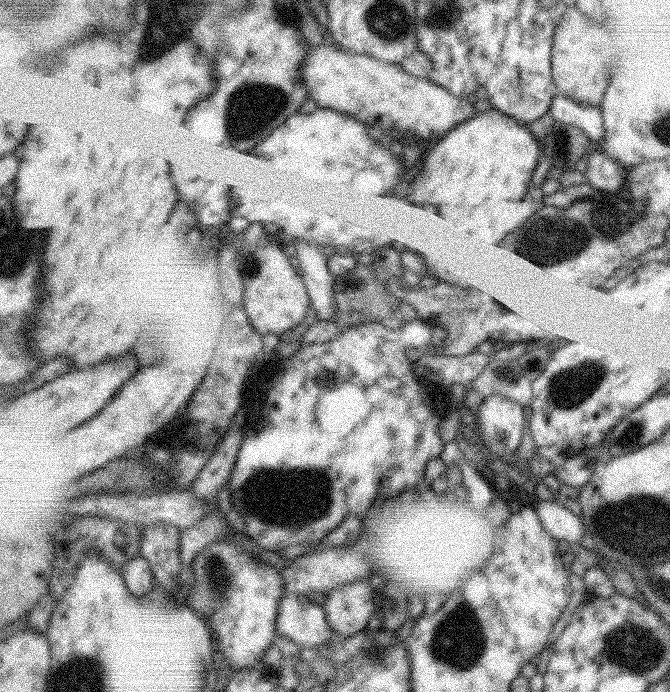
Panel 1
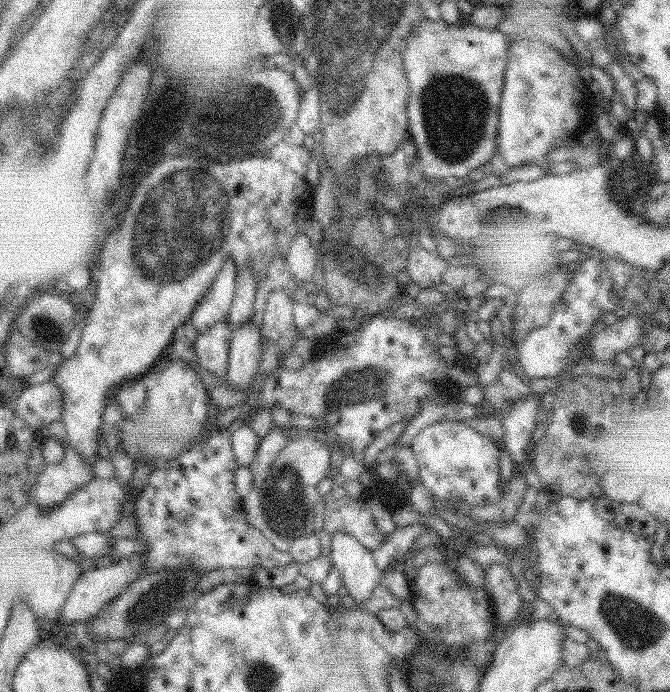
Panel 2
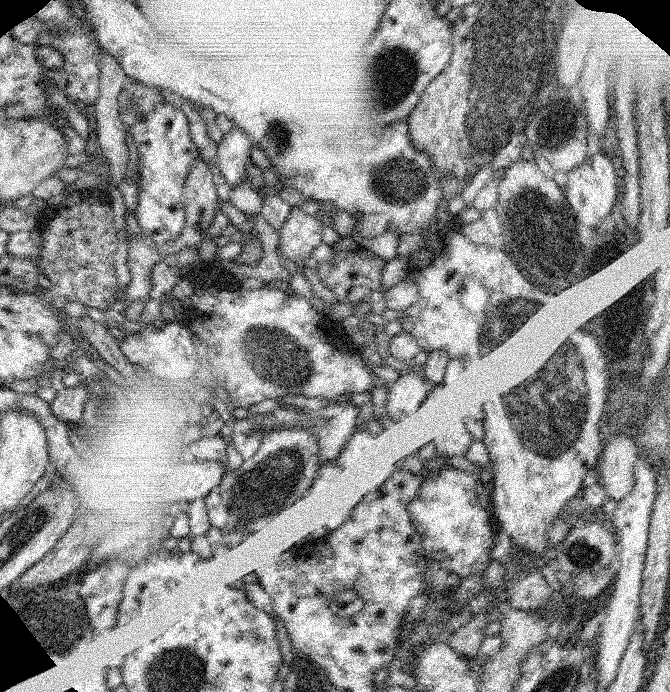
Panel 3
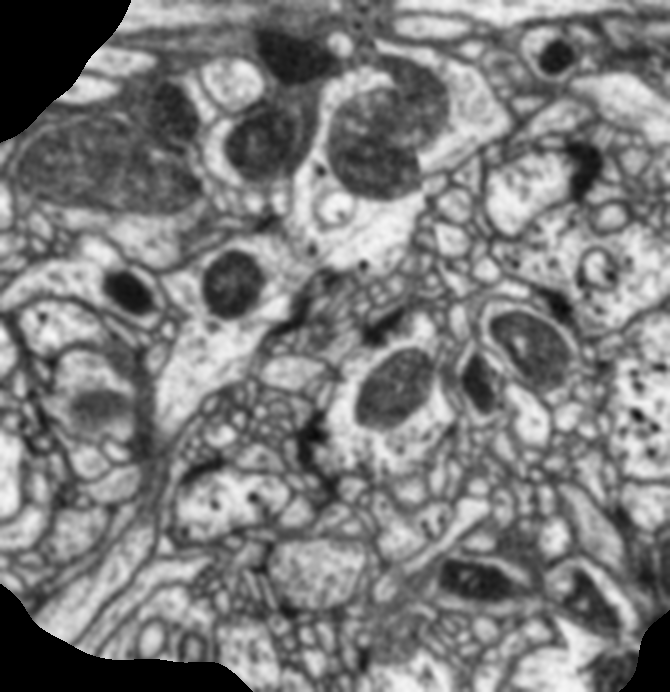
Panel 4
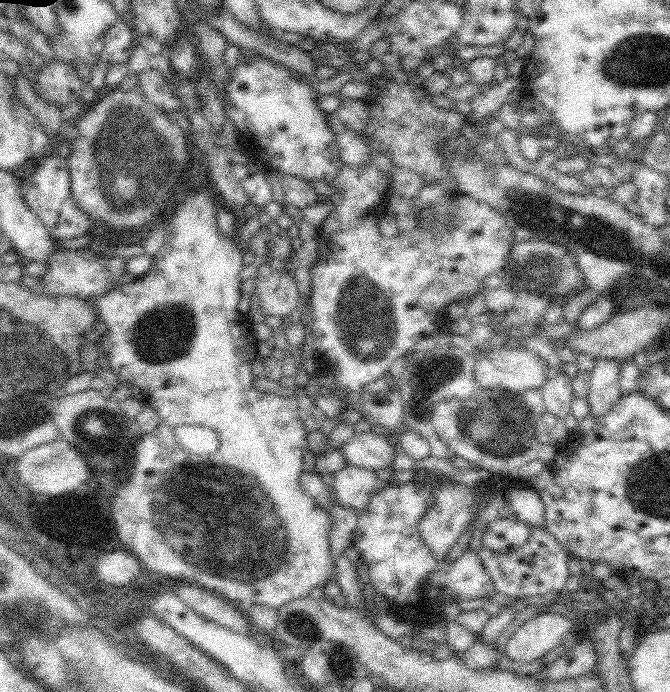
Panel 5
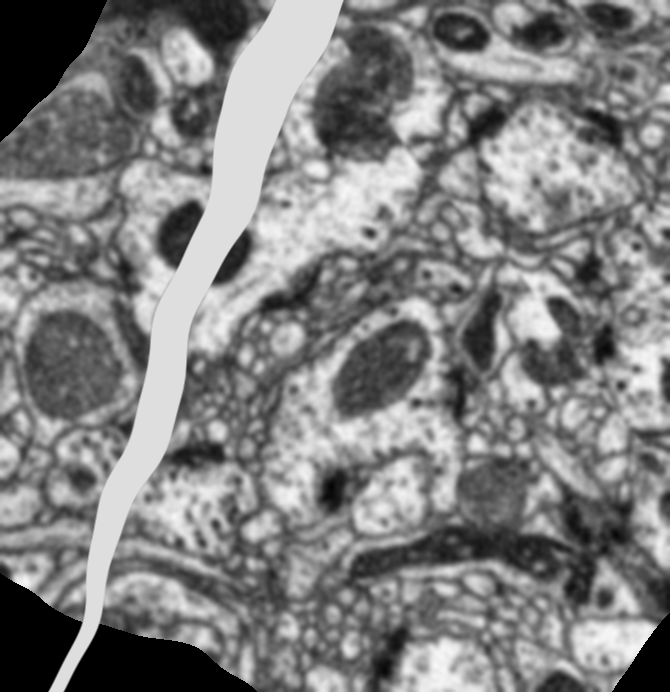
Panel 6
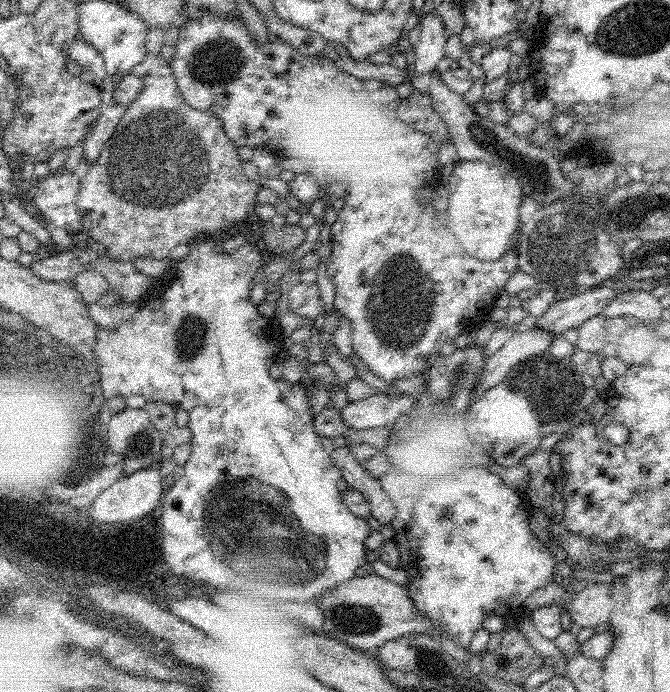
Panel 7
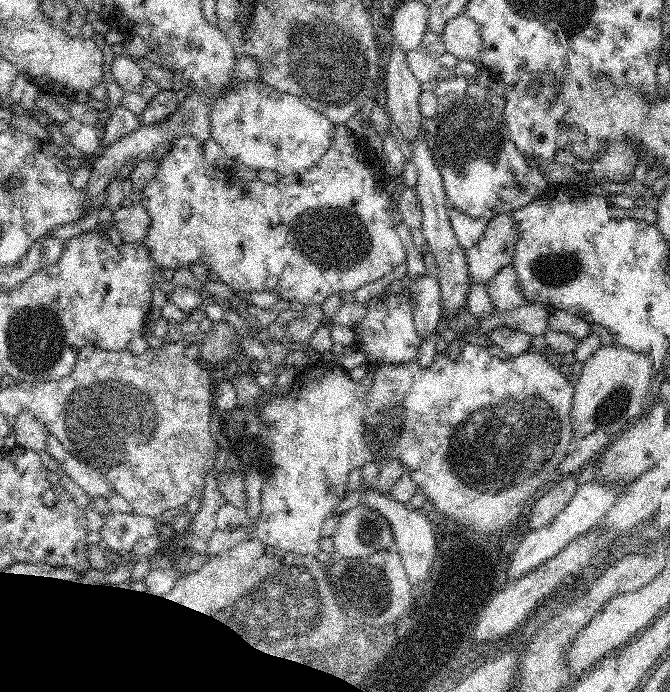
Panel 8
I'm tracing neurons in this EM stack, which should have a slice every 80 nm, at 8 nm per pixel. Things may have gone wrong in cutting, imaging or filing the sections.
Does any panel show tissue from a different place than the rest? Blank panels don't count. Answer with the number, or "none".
1

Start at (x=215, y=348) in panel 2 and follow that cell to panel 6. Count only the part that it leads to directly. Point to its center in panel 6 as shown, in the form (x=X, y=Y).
(x=458, y=176)

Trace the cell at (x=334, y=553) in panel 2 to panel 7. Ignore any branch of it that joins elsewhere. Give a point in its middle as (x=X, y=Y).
(x=534, y=342)

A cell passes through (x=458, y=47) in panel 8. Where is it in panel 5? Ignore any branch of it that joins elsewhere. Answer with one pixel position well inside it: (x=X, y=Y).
(x=601, y=395)

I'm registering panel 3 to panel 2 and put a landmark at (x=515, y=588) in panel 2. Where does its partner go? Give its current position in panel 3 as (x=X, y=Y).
(x=67, y=384)

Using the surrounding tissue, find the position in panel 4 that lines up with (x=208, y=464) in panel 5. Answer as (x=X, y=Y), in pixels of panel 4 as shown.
(x=351, y=189)

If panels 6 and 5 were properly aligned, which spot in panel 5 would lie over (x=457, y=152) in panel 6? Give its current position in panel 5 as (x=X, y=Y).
(x=348, y=512)

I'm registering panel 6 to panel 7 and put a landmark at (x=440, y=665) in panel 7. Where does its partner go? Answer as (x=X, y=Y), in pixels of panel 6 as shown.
(x=569, y=36)

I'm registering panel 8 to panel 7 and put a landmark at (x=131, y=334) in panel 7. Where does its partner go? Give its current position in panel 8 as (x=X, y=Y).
(x=275, y=501)

